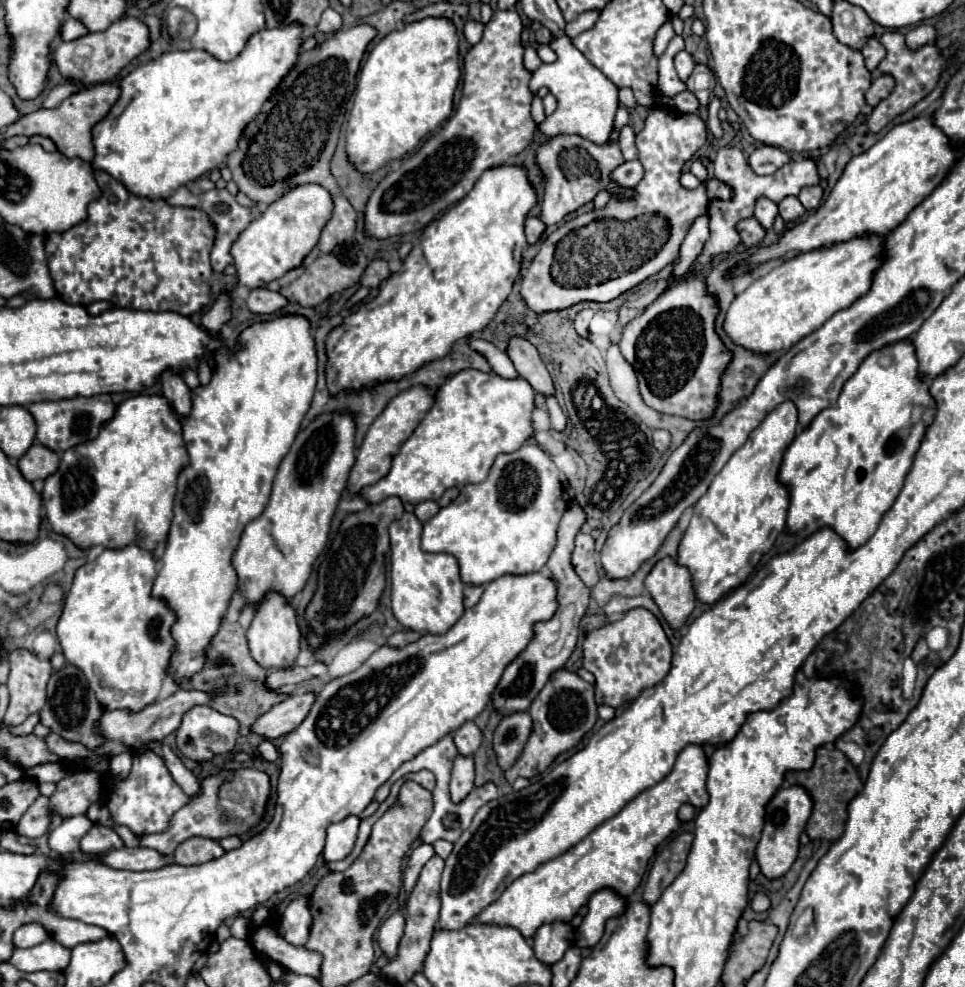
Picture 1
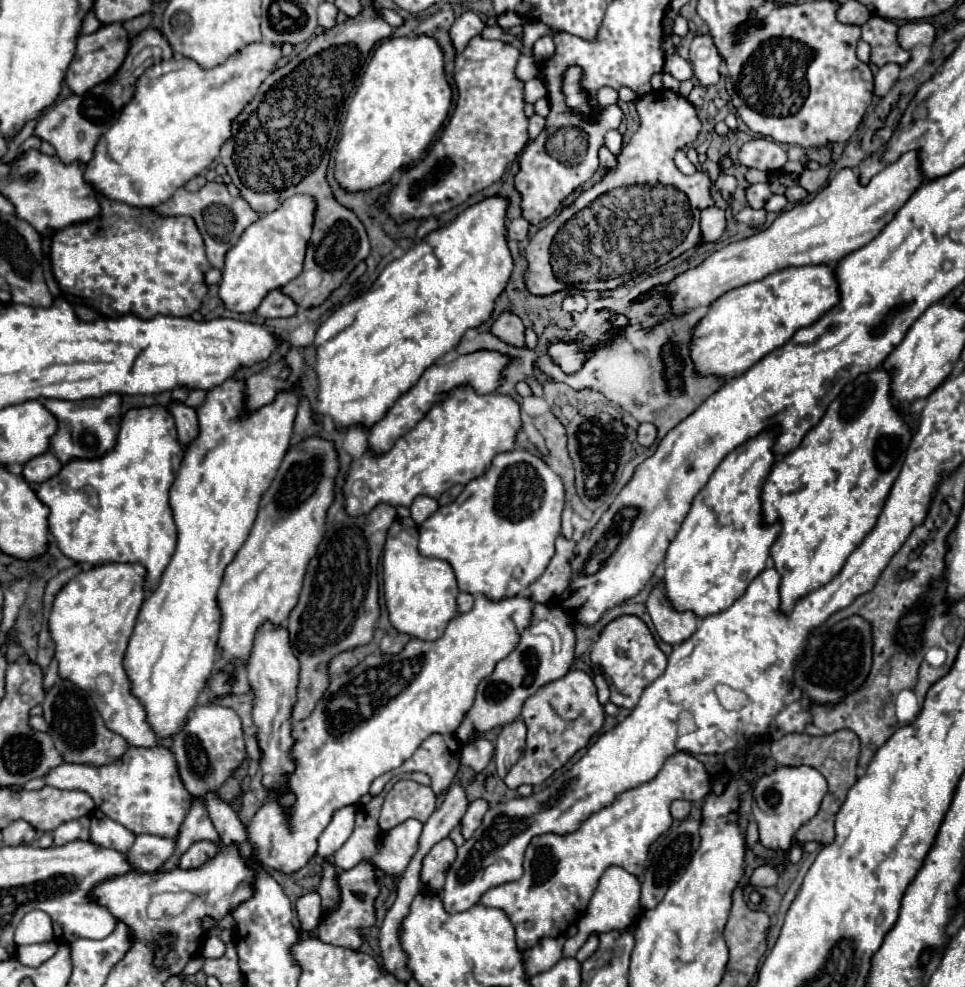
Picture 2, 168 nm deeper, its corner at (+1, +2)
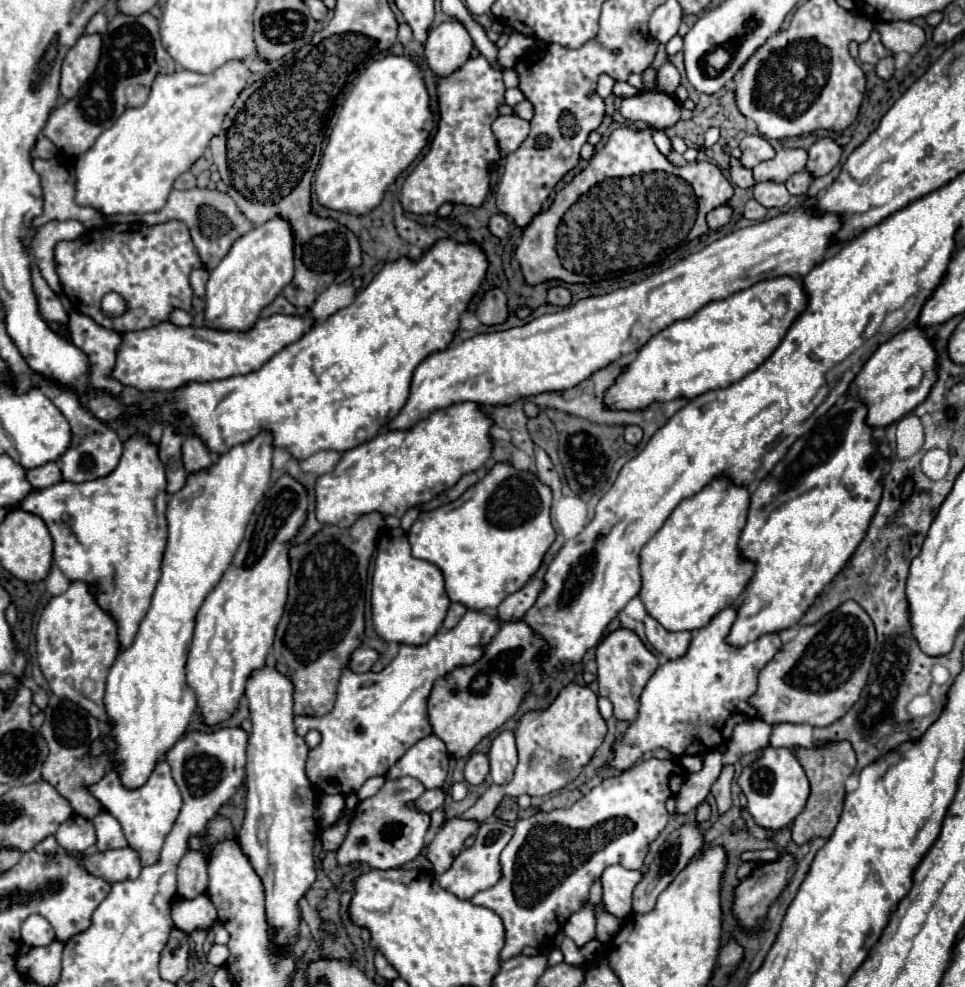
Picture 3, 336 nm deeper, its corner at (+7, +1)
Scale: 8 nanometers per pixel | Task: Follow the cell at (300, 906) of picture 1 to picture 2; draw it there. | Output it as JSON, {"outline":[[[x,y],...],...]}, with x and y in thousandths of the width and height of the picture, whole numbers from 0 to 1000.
{"outline":[[[316,905],[308,913],[308,929],[314,943],[324,943],[333,933],[333,911],[331,905]]]}

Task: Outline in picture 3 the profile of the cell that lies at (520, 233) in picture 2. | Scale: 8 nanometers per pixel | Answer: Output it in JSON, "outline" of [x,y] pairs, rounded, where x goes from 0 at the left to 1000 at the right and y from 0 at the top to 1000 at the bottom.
{"outline":[[[521,217],[509,219],[509,223],[507,223],[507,233],[509,233],[511,239],[515,239],[515,241],[523,241],[523,239],[527,237],[527,231],[530,231],[530,227],[525,225],[525,221],[523,221]]]}

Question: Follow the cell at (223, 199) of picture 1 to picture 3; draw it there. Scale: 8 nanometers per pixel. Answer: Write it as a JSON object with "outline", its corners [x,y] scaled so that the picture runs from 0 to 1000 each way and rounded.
{"outline":[[[200,190],[200,193],[179,193],[175,197],[173,207],[163,213],[163,215],[154,215],[154,217],[134,217],[134,218],[115,218],[107,219],[110,226],[117,227],[135,227],[139,225],[150,225],[154,229],[159,227],[169,227],[169,225],[177,225],[177,223],[185,223],[192,225],[198,241],[206,253],[210,272],[215,276],[219,276],[225,265],[229,265],[229,261],[237,255],[237,251],[241,249],[241,245],[258,235],[262,231],[262,225],[258,225],[250,213],[246,211],[246,207],[241,205],[241,201],[237,201],[237,197],[229,197],[227,193],[217,193],[217,190]]]}

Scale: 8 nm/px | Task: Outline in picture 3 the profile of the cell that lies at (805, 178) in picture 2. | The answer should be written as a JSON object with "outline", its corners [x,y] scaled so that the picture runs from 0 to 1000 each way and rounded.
{"outline":[[[851,140],[838,150],[838,164],[836,164],[834,172],[842,180],[855,178],[867,168],[867,164],[872,160],[872,154],[874,154],[872,148],[867,148],[861,140]]]}

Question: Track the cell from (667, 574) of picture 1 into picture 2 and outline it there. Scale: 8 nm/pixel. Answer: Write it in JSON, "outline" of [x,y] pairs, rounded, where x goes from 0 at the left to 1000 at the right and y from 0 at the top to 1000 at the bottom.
{"outline":[[[681,593],[675,599],[668,613],[670,613],[675,629],[677,629],[677,633],[679,633],[687,651],[702,653],[702,651],[708,651],[712,645],[716,645],[716,641],[720,641],[722,625],[716,619],[710,619],[710,621],[699,619],[691,611],[685,593]]]}

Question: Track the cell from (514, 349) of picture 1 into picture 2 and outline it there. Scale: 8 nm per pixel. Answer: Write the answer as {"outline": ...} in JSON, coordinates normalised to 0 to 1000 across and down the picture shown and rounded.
{"outline":[[[521,315],[521,317],[513,323],[513,327],[509,329],[509,337],[511,337],[511,339],[515,339],[517,343],[521,343],[523,348],[534,350],[534,352],[540,352],[542,345],[544,345],[542,333],[544,333],[544,331],[542,331],[540,323],[538,323],[534,317],[530,317],[530,315]]]}

